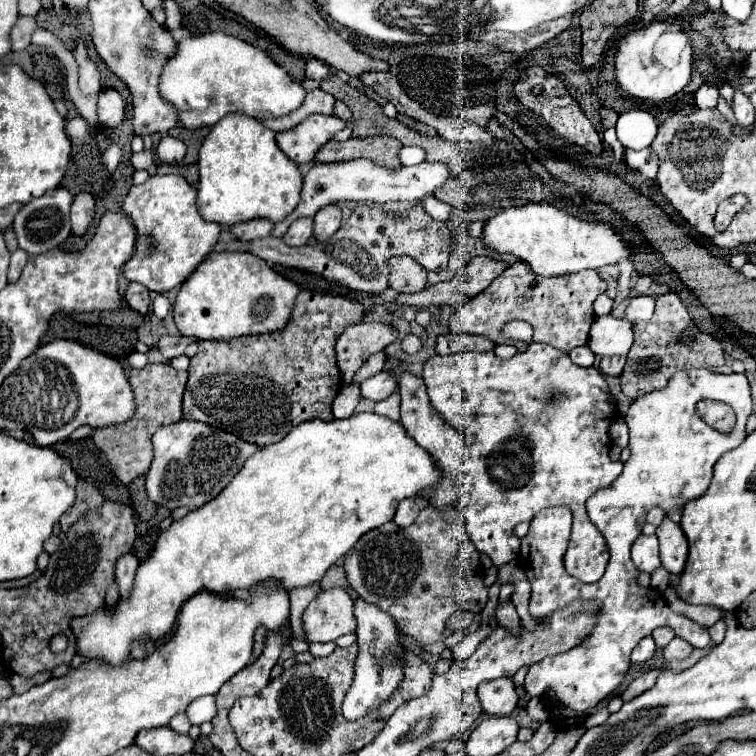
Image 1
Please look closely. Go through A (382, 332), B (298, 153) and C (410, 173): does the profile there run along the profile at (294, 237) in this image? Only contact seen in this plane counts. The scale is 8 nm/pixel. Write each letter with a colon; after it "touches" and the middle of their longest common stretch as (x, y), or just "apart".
A: apart
B: apart
C: touches (293, 221)

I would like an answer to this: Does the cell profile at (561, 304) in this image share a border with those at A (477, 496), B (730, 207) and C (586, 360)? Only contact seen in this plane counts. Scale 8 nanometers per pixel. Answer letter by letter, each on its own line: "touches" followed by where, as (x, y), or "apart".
A: touches (551, 346)
B: apart
C: touches (577, 347)

